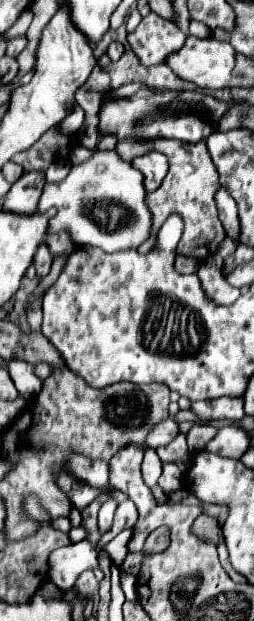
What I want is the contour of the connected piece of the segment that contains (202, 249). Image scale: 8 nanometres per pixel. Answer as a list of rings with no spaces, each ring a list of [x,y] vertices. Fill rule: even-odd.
[[[123,138],[117,142],[117,152],[121,158],[135,158],[139,154],[157,150],[165,154],[168,158],[169,169],[163,184],[153,193],[147,194],[147,208],[151,212],[153,224],[151,224],[151,234],[149,238],[139,246],[139,252],[147,252],[155,246],[155,236],[161,228],[161,224],[171,216],[179,214],[185,224],[185,234],[180,241],[180,249],[176,249],[177,254],[185,254],[197,260],[205,260],[207,256],[215,254],[219,248],[219,242],[225,238],[223,224],[217,216],[217,206],[215,206],[215,188],[219,188],[215,164],[211,160],[211,154],[207,152],[205,142],[181,142],[181,140],[133,140],[133,138]]]

